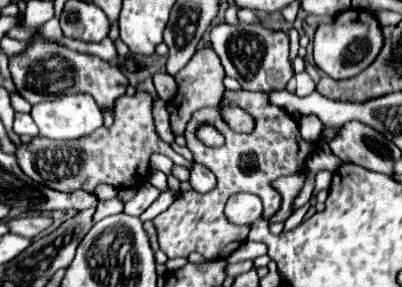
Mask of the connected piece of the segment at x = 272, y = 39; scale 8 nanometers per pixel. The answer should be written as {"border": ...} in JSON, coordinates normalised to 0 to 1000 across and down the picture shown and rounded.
{"border":[[[547,84],[522,111],[532,181],[552,209],[567,265],[597,286],[602,314],[622,321],[677,321],[706,314],[726,272],[726,230],[716,202],[716,125],[706,111],[677,111],[647,84]]]}

